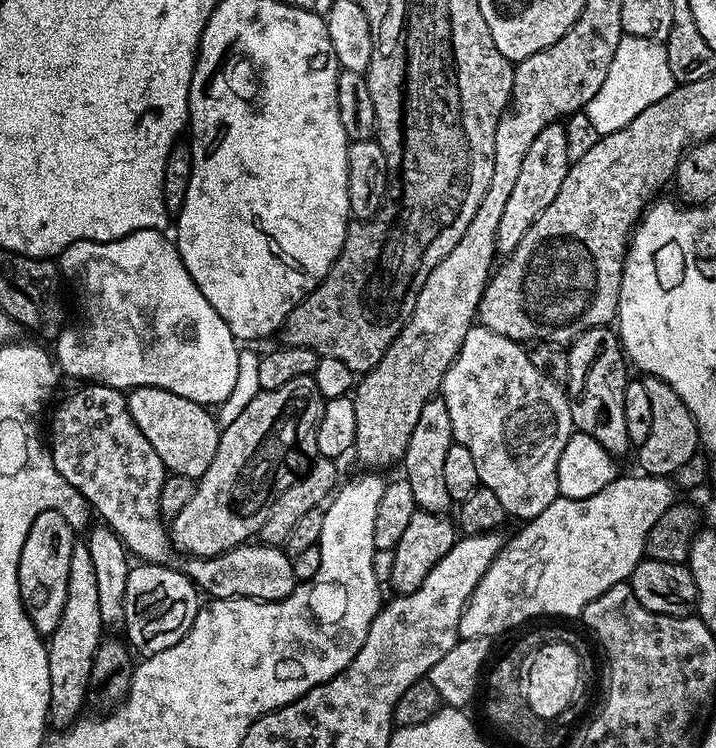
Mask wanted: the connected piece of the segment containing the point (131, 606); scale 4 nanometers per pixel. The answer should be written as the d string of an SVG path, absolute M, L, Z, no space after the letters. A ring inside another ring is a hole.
M145 563L133 565L126 582L125 637L139 655L149 657L161 653L185 636L201 607L201 593L179 567Z

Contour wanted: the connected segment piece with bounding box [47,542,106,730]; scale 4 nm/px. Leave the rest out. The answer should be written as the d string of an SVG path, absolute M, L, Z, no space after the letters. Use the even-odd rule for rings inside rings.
M76 542L70 554L70 574L66 582L66 606L62 606L62 618L47 641L50 662L50 706L48 718L51 727L63 730L85 711L90 682L90 666L94 666L94 654L98 650L106 625L98 614L98 585L94 574L94 562L90 558L87 543Z

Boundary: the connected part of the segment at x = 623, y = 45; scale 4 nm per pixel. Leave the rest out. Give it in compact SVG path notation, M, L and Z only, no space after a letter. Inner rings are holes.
M623 35L618 42L618 50L614 50L614 62L610 62L610 74L606 74L602 90L590 98L582 112L588 115L588 124L596 131L597 137L609 136L614 134L614 130L622 130L626 122L634 122L646 106L654 106L654 102L666 98L676 85L661 41Z

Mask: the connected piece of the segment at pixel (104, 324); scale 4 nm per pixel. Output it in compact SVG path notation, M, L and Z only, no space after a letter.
M147 228L138 230L134 234L126 234L117 240L107 240L106 242L79 240L66 246L66 250L61 252L58 257L58 267L61 277L65 281L73 280L76 283L76 292L80 295L80 328L88 336L75 332L72 326L66 326L60 332L59 339L61 341L72 340L69 342L68 348L74 355L80 356L81 381L90 384L105 384L121 390L161 388L167 392L178 394L182 398L190 398L190 402L198 402L205 406L219 406L230 398L230 390L234 390L234 382L238 382L238 358L241 349L238 347L236 337L232 335L230 326L226 326L226 322L222 322L218 310L214 310L214 306L210 306L210 302L206 302L206 294L202 294L202 290L198 290L198 286L190 278L175 243L169 237L167 240L164 235L163 231Z

